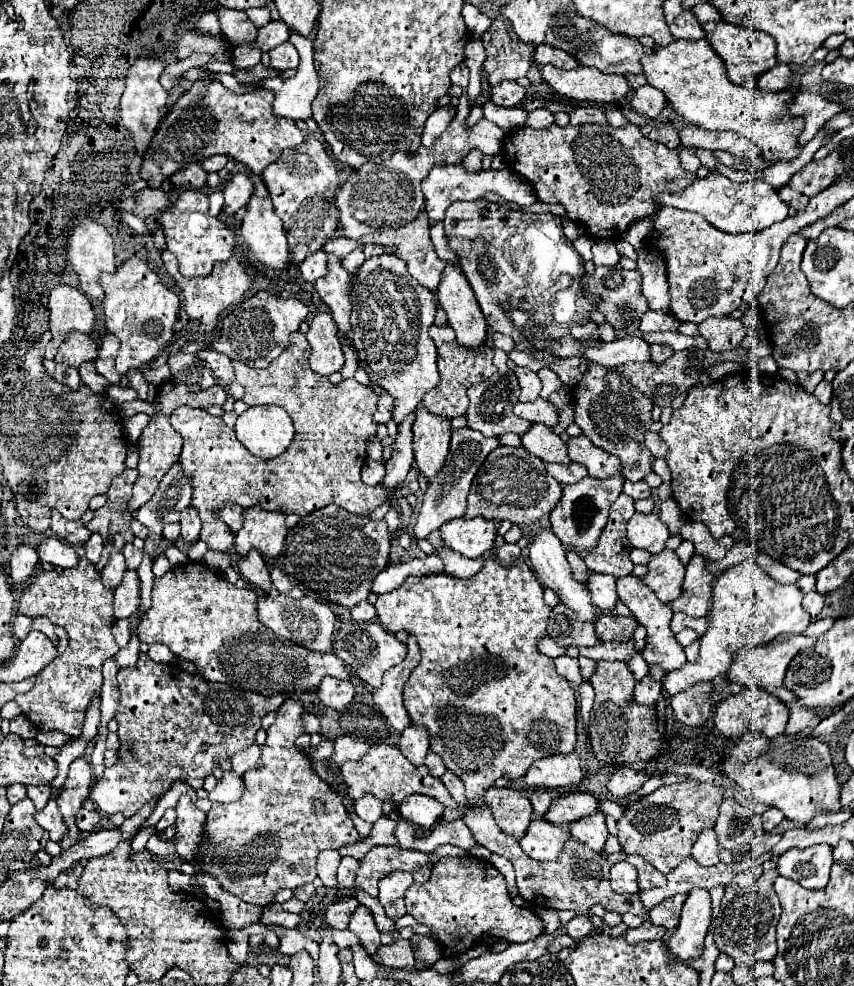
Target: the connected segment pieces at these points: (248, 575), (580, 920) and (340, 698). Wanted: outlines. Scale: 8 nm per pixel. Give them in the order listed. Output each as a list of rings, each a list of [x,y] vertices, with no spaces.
[[[249,550],[249,554],[245,558],[239,558],[237,568],[239,568],[241,576],[251,586],[259,588],[263,594],[269,594],[273,590],[273,582],[269,578],[269,568],[257,550]]]
[[[575,916],[571,922],[567,922],[567,930],[569,930],[569,936],[573,940],[583,940],[587,938],[591,932],[593,932],[593,922],[585,916]]]
[[[323,678],[321,686],[317,688],[317,694],[321,702],[333,710],[343,710],[355,696],[353,684],[339,678]]]

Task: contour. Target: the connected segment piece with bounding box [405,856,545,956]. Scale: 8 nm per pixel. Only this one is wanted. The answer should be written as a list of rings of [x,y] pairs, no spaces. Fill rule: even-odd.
[[[463,856],[463,858],[441,858],[433,870],[431,878],[425,884],[413,884],[405,894],[405,906],[407,914],[411,914],[417,922],[429,926],[433,938],[441,944],[443,954],[447,956],[459,956],[473,946],[477,946],[487,936],[491,938],[505,938],[509,942],[529,942],[543,934],[543,922],[539,916],[535,916],[529,908],[519,908],[511,902],[511,896],[505,886],[503,874],[495,870],[495,866],[489,860],[481,860],[475,856]]]

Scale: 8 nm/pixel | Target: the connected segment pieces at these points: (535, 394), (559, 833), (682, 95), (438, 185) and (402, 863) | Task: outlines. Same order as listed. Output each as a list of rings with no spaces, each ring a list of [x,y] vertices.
[[[519,366],[513,372],[517,374],[519,386],[521,386],[519,400],[521,402],[533,402],[533,400],[537,400],[539,398],[539,392],[541,392],[541,380],[539,380],[539,376],[535,372],[525,370],[525,368],[519,368]]]
[[[535,818],[531,820],[527,834],[519,840],[519,844],[525,850],[525,854],[529,854],[535,860],[553,860],[557,858],[557,854],[561,854],[565,838],[571,838],[567,826]]]
[[[705,38],[701,40],[675,40],[669,46],[655,48],[655,54],[645,56],[643,70],[647,76],[647,82],[661,90],[667,96],[667,102],[675,108],[679,116],[683,116],[687,122],[703,128],[703,130],[731,130],[741,138],[747,138],[749,142],[757,144],[763,154],[761,158],[775,164],[775,162],[789,162],[801,154],[799,136],[805,128],[805,116],[793,116],[791,104],[795,100],[793,92],[761,92],[759,88],[745,88],[729,82],[725,74],[725,62],[721,62],[721,56],[713,54],[713,48]]]
[[[455,164],[455,166],[435,166],[429,176],[425,178],[425,182],[421,182],[421,190],[425,194],[425,212],[429,214],[429,226],[435,226],[437,222],[441,222],[445,218],[445,210],[455,202],[455,200],[477,200],[483,198],[485,194],[493,192],[497,196],[501,196],[503,200],[515,202],[519,206],[531,206],[537,202],[537,194],[533,190],[533,186],[529,186],[529,182],[525,178],[521,178],[521,174],[511,172],[509,168],[505,170],[481,170],[477,174],[467,174],[463,170],[463,166]]]
[[[373,846],[365,858],[359,860],[355,886],[377,898],[377,884],[393,870],[415,872],[429,864],[429,854],[417,850],[401,850],[399,846]]]

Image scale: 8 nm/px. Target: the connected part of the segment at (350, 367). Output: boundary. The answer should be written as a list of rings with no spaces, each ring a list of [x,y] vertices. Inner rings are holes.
[[[341,340],[341,345],[343,346],[345,355],[345,364],[343,364],[340,373],[343,379],[353,378],[353,376],[355,376],[355,371],[357,371],[359,367],[358,357],[355,356],[356,351],[352,349],[354,345],[352,342],[345,342],[345,340]]]

